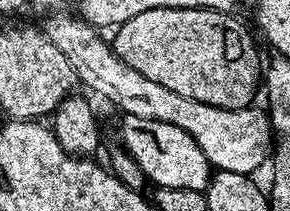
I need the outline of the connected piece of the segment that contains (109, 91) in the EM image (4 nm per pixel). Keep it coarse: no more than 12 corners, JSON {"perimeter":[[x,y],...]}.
{"perimeter":[[84,20],[42,24],[77,81],[126,116],[178,126],[213,169],[256,174],[259,107],[182,98],[118,59]]}

